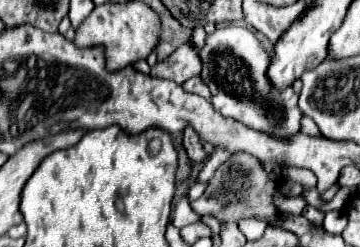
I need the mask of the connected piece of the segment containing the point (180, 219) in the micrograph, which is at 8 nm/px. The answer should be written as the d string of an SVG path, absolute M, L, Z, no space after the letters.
M183 196L177 200L177 206L175 206L175 216L173 216L173 226L175 228L183 228L183 226L189 226L189 224L195 224L195 222L201 222L201 216L191 208L189 200Z

